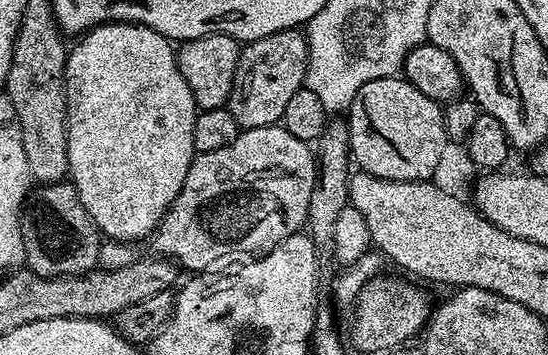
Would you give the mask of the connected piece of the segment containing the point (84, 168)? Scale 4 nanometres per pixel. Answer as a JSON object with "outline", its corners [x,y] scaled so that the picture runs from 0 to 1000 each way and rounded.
{"outline":[[[193,62],[186,73],[172,73],[141,110],[137,130],[126,132],[120,158],[120,380],[124,383],[124,462],[128,465],[126,510],[133,513],[146,552],[146,575],[161,586],[161,608],[179,634],[181,662],[210,682],[250,685],[250,670],[266,670],[283,656],[307,586],[328,552],[328,530],[336,530],[336,496],[343,496],[343,473],[356,439],[350,406],[350,361],[358,349],[363,304],[354,287],[350,248],[343,248],[343,225],[328,214],[321,130],[312,110],[299,104],[268,73],[246,62]]]}

